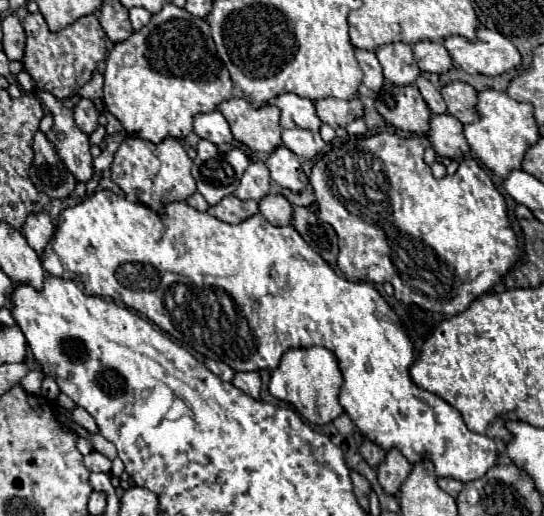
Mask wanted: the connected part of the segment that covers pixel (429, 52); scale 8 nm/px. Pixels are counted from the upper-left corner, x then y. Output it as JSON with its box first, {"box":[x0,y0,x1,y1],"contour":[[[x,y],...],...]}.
{"box":[412,40,452,74],"contour":[[[422,40],[422,42],[412,44],[412,50],[414,50],[414,60],[422,72],[442,74],[452,68],[452,60],[448,56],[448,50],[440,42]]]}

